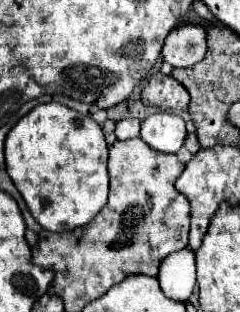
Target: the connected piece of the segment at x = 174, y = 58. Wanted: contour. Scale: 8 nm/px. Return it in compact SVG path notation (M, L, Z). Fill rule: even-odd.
M183 24L165 38L165 46L161 50L161 56L165 62L177 68L195 66L203 60L207 52L205 44L205 28L195 24Z

